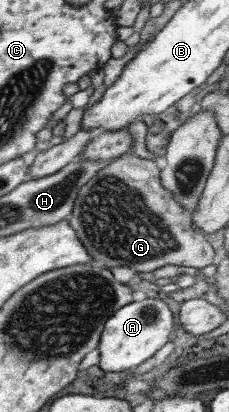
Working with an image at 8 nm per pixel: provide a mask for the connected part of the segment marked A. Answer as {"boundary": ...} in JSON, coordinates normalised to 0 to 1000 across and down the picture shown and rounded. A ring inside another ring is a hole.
{"boundary":[[[633,723],[541,738],[463,777],[445,796],[424,840],[424,891],[459,903],[520,903],[585,893],[642,869],[681,864],[694,845],[747,825],[751,782],[742,748],[703,726]]]}

